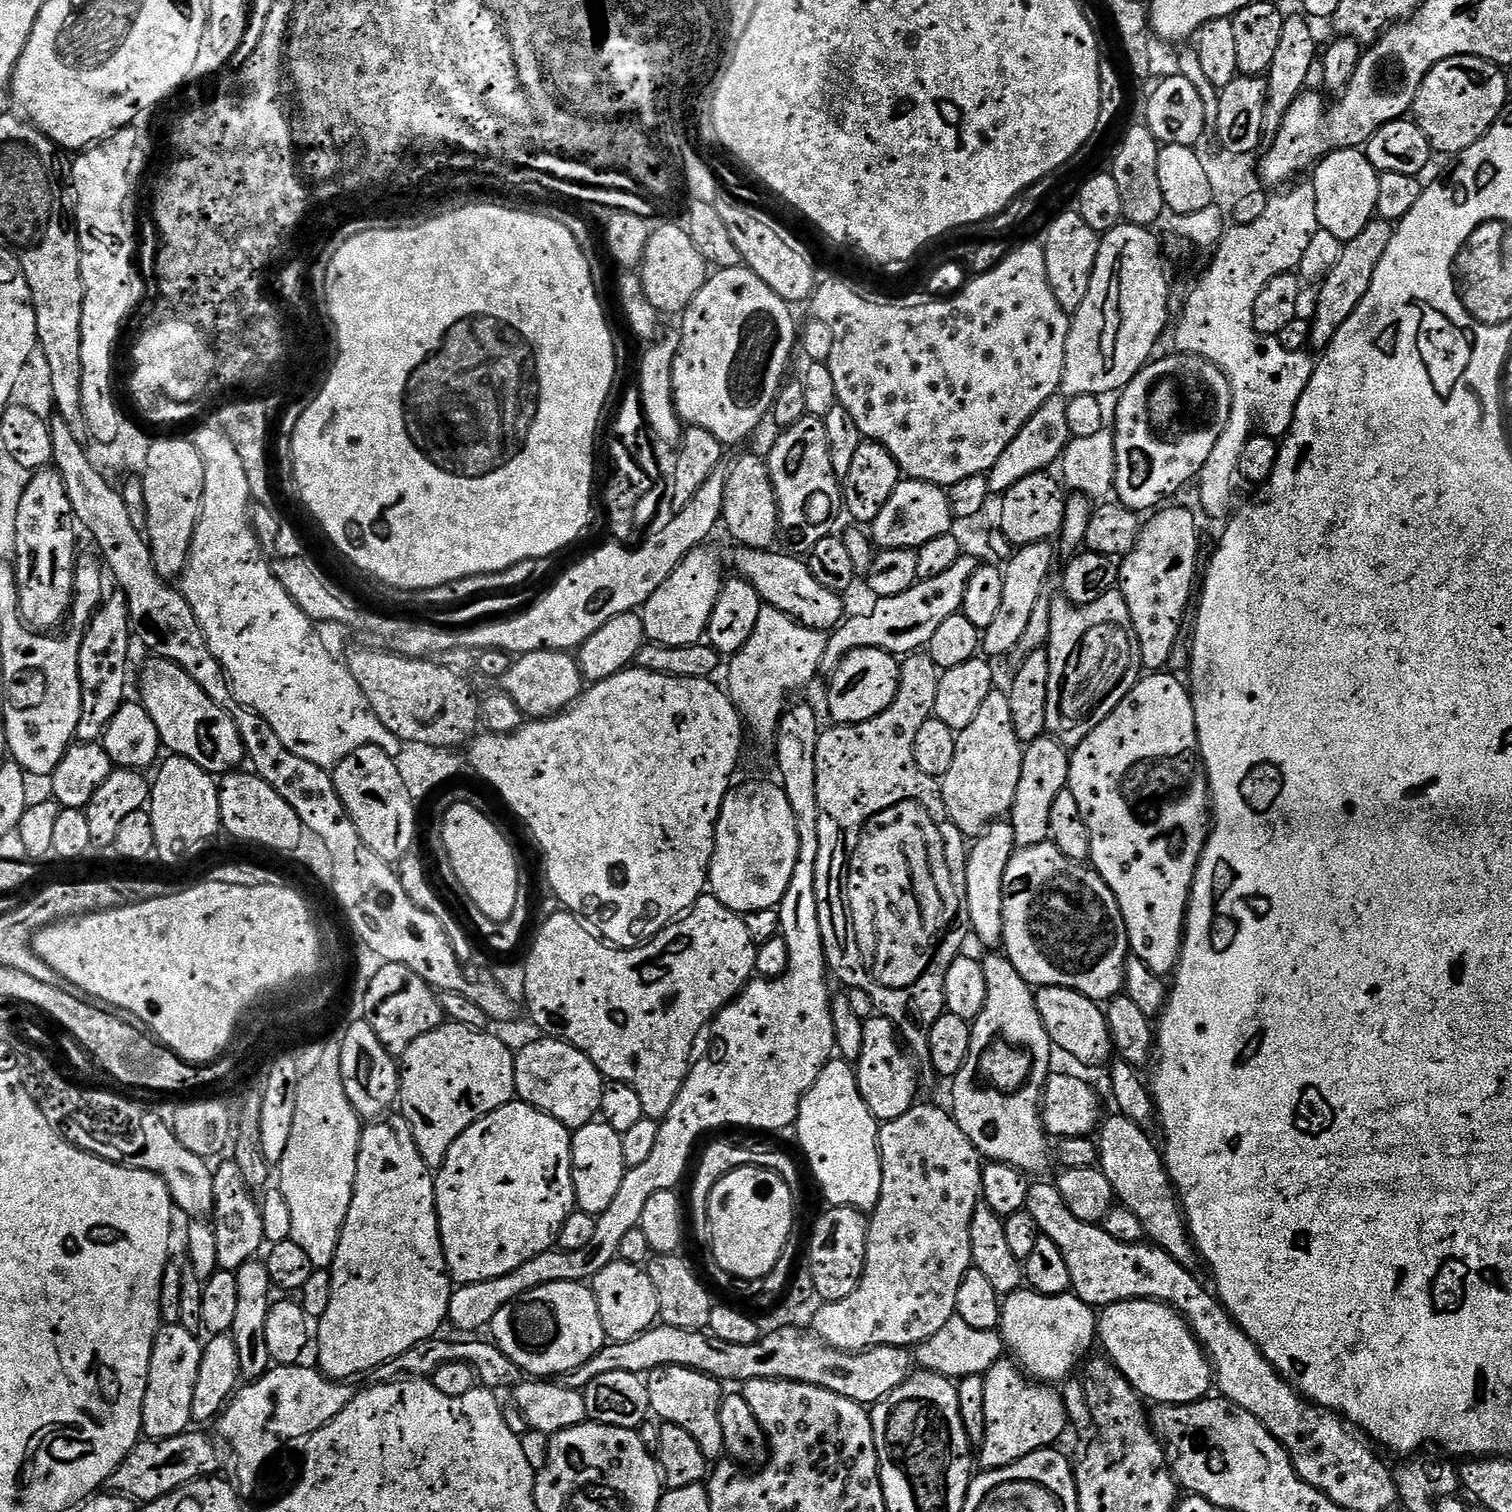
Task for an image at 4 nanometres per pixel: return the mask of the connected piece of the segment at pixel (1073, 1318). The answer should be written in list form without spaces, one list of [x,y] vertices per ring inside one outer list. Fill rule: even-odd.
[[[1021,1290],[1003,1297],[999,1331],[1015,1363],[1037,1382],[1064,1380],[1089,1355],[1098,1340],[1098,1312],[1074,1294],[1047,1296]]]

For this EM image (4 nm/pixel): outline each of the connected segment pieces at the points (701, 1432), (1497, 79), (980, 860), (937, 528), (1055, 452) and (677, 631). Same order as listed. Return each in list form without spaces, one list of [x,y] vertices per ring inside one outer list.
[[[662,1366],[647,1373],[646,1383],[650,1394],[651,1415],[657,1421],[682,1426],[682,1430],[686,1430],[686,1434],[690,1434],[690,1438],[698,1442],[698,1450],[702,1450],[709,1462],[725,1459],[726,1449],[720,1417],[721,1381],[682,1366]]]
[[[1477,56],[1446,58],[1426,74],[1412,103],[1411,115],[1422,134],[1426,134],[1433,153],[1467,152],[1474,142],[1485,136],[1510,100],[1504,74],[1505,69],[1501,65]]]
[[[1001,818],[975,837],[972,849],[968,852],[968,865],[962,868],[962,889],[964,893],[963,911],[968,911],[968,924],[972,932],[988,947],[988,950],[996,950],[1004,943],[1004,923],[1002,922],[1002,878],[1006,878],[1006,866],[1010,858],[1016,853],[1016,839],[1014,838],[1014,826],[1007,819]]]
[[[901,479],[900,484],[890,494],[890,502],[878,510],[878,518],[870,525],[872,543],[877,549],[911,548],[919,550],[926,542],[942,538],[953,531],[954,517],[950,510],[947,491],[939,484],[925,480]]]
[[[1053,398],[1044,403],[1038,411],[1018,430],[1014,442],[1002,450],[1002,458],[987,473],[988,491],[992,494],[1003,494],[1010,486],[1022,482],[1035,472],[1043,472],[1051,469],[1063,457],[1064,450],[1069,442],[1068,427],[1066,426],[1066,403],[1063,399]]]
[[[708,546],[694,549],[644,603],[644,635],[651,643],[663,644],[666,648],[701,643],[708,630],[714,602],[718,602],[718,594],[726,579],[719,558],[710,549]]]

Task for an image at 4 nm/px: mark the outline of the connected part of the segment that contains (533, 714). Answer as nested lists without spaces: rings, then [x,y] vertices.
[[[531,652],[517,656],[502,681],[502,691],[518,702],[518,710],[522,710],[525,717],[534,720],[557,716],[578,699],[585,687],[577,657],[568,652]]]

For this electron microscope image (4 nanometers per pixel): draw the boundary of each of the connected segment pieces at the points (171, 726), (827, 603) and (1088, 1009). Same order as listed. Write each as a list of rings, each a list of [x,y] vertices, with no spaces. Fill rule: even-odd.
[[[159,658],[149,661],[140,672],[139,699],[150,718],[154,718],[154,726],[158,726],[161,745],[169,753],[190,758],[190,762],[213,774],[227,774],[239,769],[246,757],[232,713],[215,704],[206,690],[202,690],[202,686],[174,662]]]
[[[762,548],[735,549],[732,564],[736,567],[735,575],[741,580],[749,580],[758,590],[761,601],[770,607],[786,613],[804,627],[827,633],[837,627],[845,619],[845,597],[838,592],[832,592],[809,570],[807,563],[799,556],[793,556],[787,551],[765,550]]]
[[[1036,988],[1036,1009],[1040,1011],[1048,1036],[1057,1049],[1073,1056],[1080,1064],[1107,1065],[1113,1059],[1112,1035],[1104,1017],[1104,1008],[1073,988]]]

